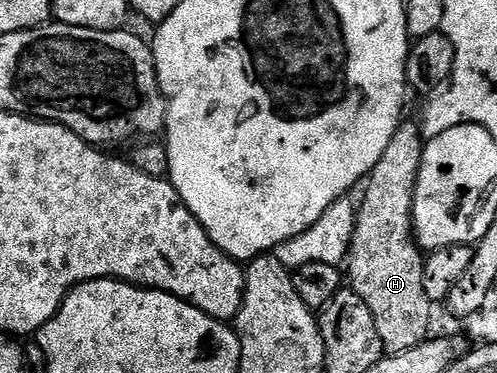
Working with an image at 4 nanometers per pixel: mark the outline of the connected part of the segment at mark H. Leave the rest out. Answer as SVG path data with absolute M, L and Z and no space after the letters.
M409 121L402 122L395 137L391 137L391 145L383 149L379 165L364 180L365 196L357 207L357 224L347 256L348 286L371 309L375 329L379 329L379 341L383 341L391 355L403 353L403 349L415 349L415 345L424 343L431 335L431 304L423 290L425 261L413 233L413 194L424 152L420 130Z

